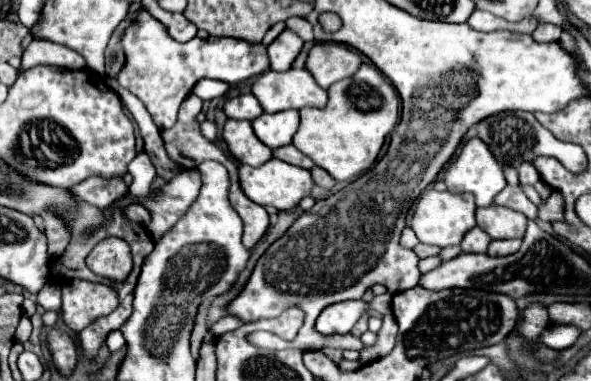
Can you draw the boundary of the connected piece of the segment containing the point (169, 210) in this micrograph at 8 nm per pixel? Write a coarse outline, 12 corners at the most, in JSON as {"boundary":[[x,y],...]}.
{"boundary":[[186,169],[148,195],[147,229],[154,241],[196,201],[200,173]]}

